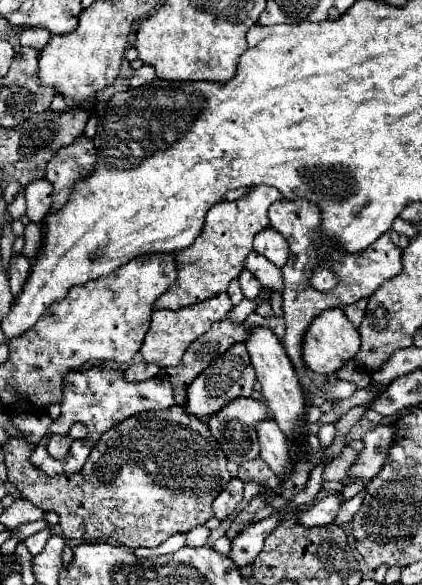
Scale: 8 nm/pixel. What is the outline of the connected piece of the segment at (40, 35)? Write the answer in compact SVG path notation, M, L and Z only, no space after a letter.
M25 28L19 36L21 46L29 46L35 50L43 50L43 46L49 42L51 32L47 32L45 28Z

